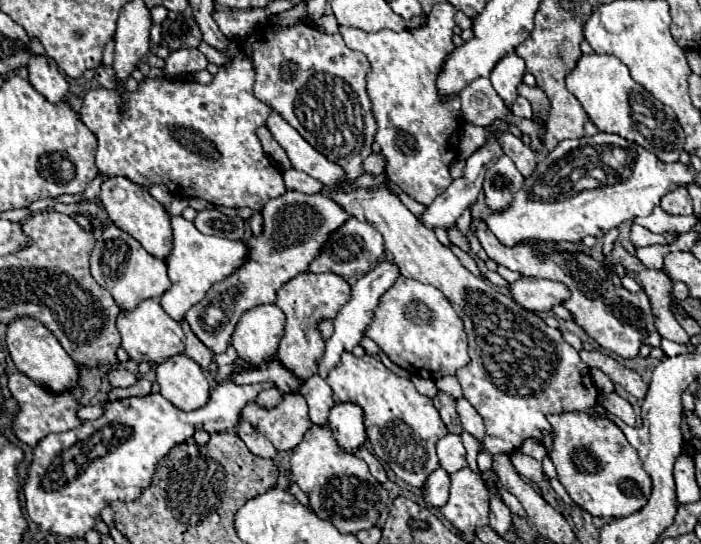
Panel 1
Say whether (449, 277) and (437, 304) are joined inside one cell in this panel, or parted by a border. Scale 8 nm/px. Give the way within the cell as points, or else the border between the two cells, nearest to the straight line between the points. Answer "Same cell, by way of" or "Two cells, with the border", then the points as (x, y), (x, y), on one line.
Two cells, with the border (425, 284), (435, 286), (438, 290), (441, 290), (456, 312)

